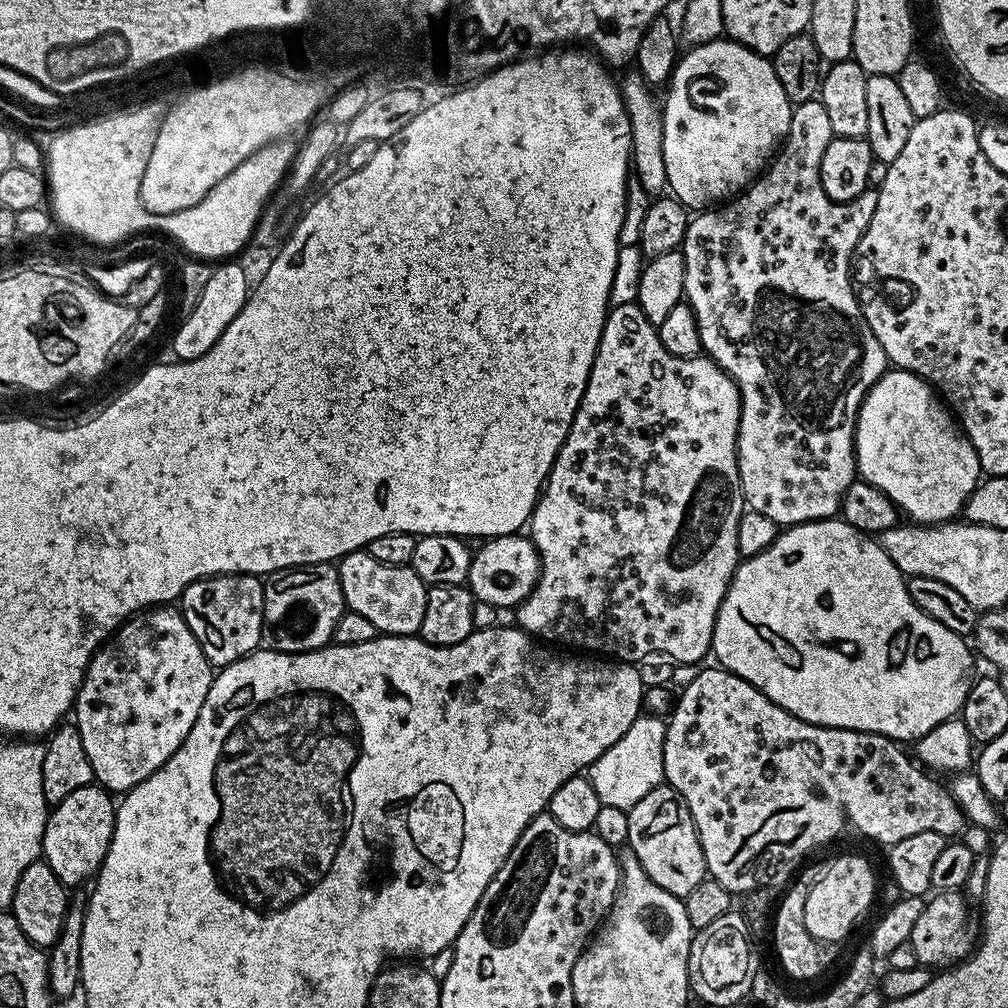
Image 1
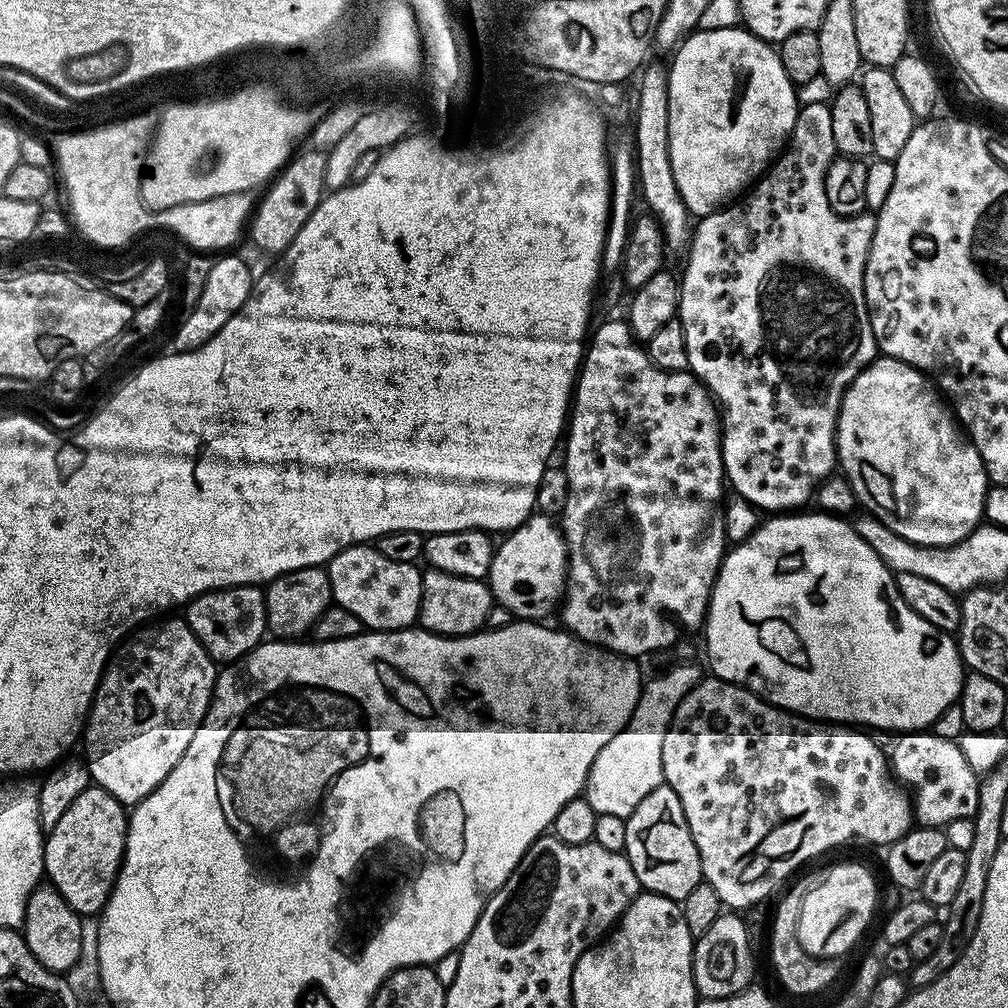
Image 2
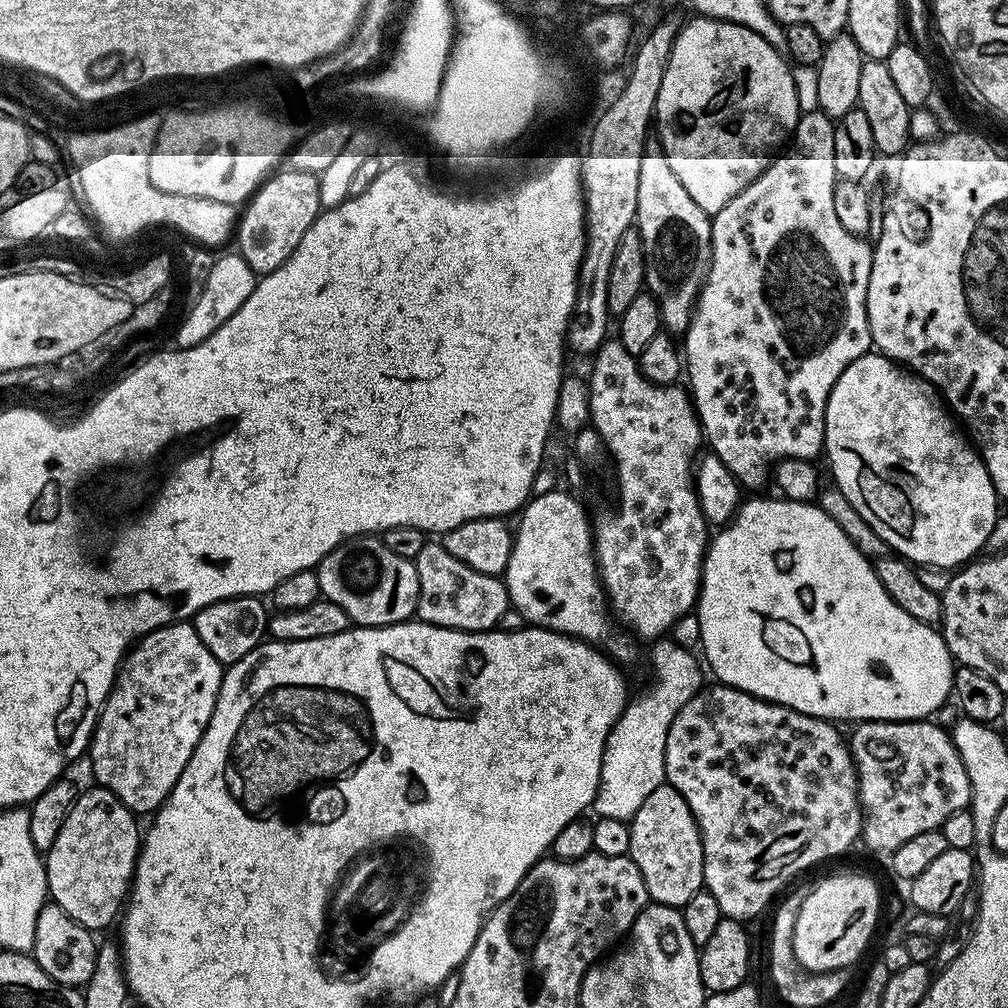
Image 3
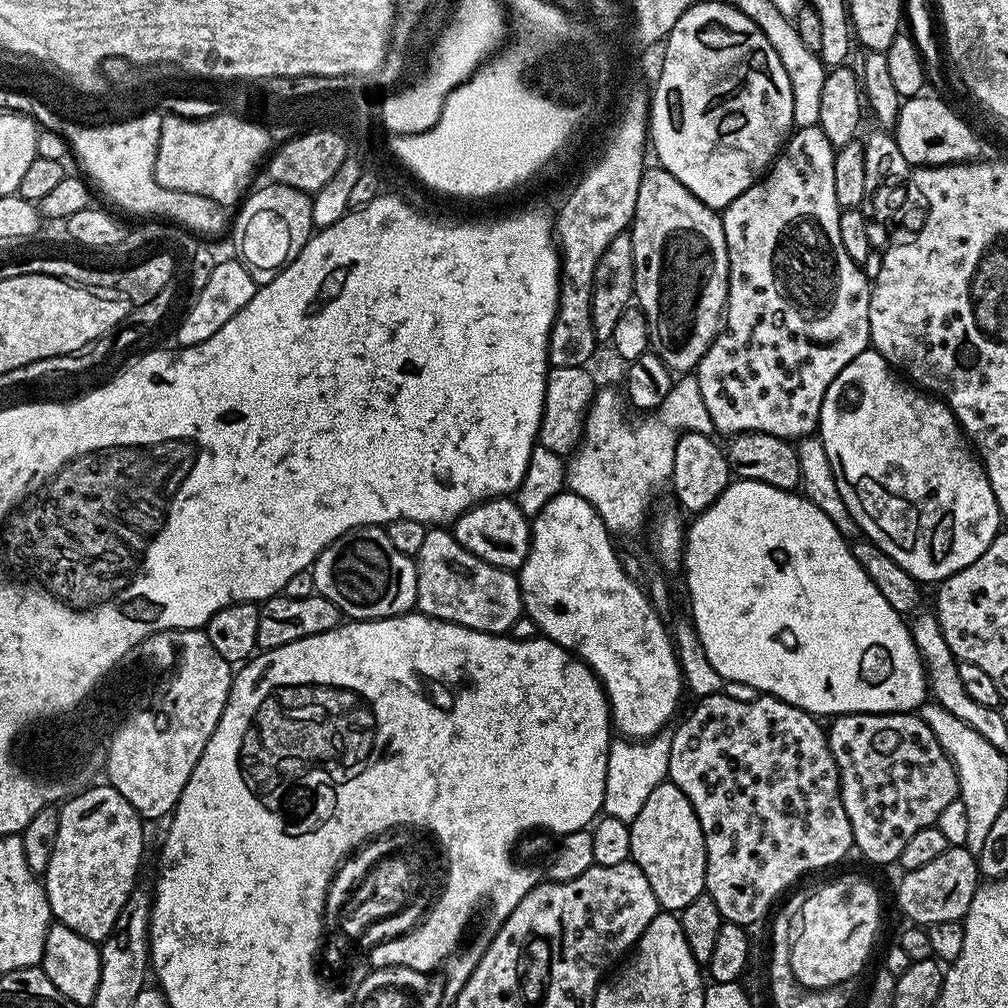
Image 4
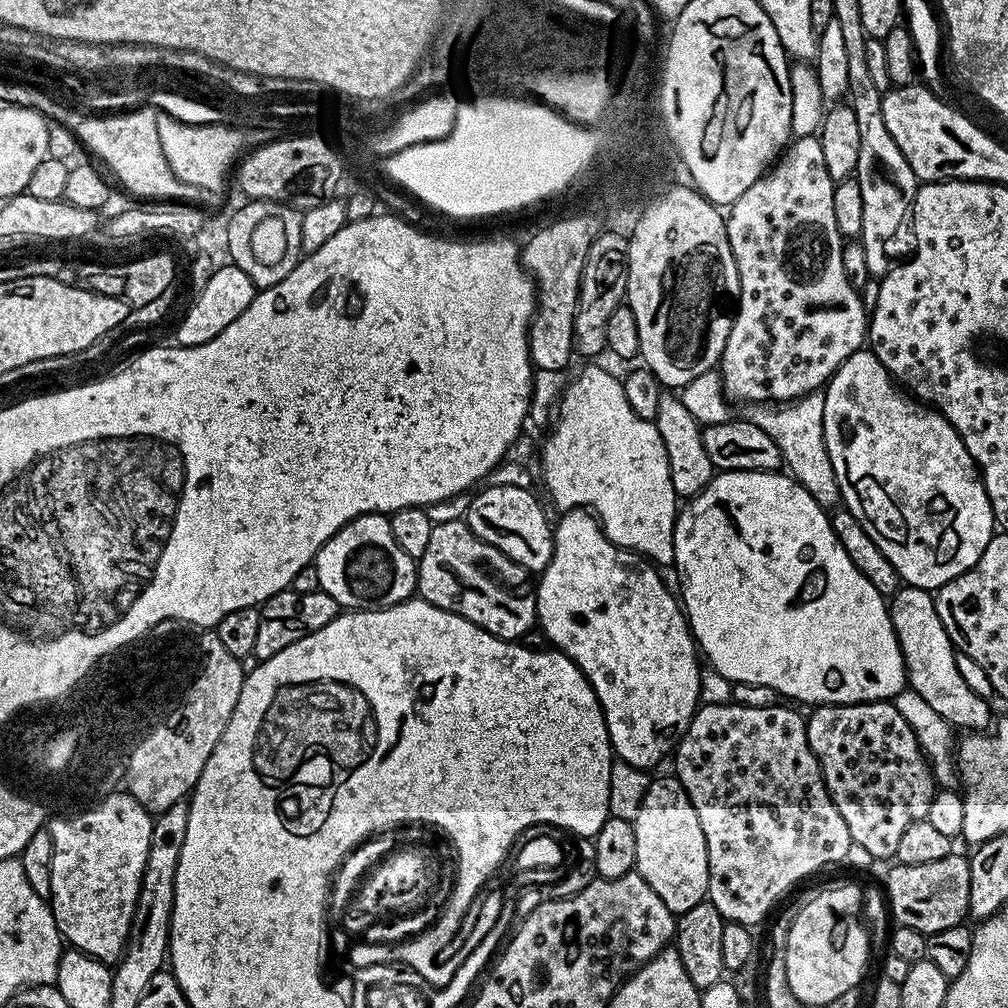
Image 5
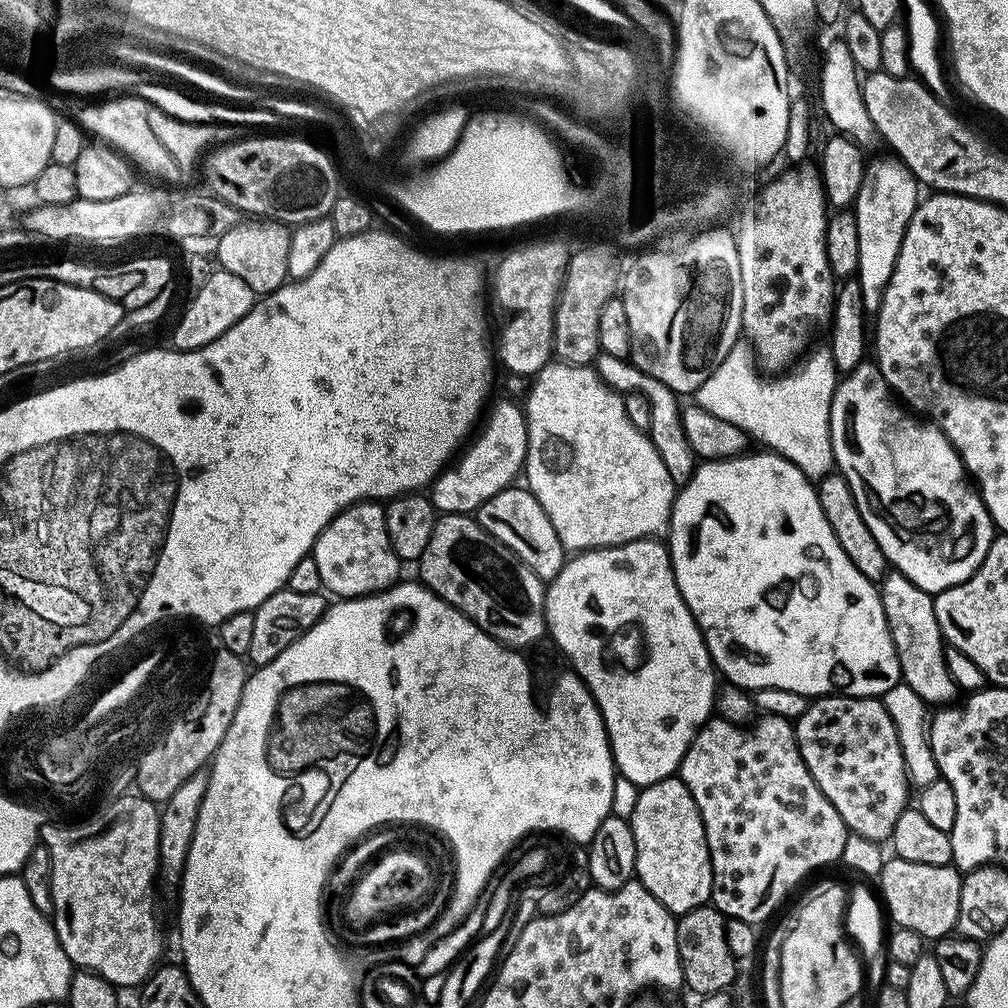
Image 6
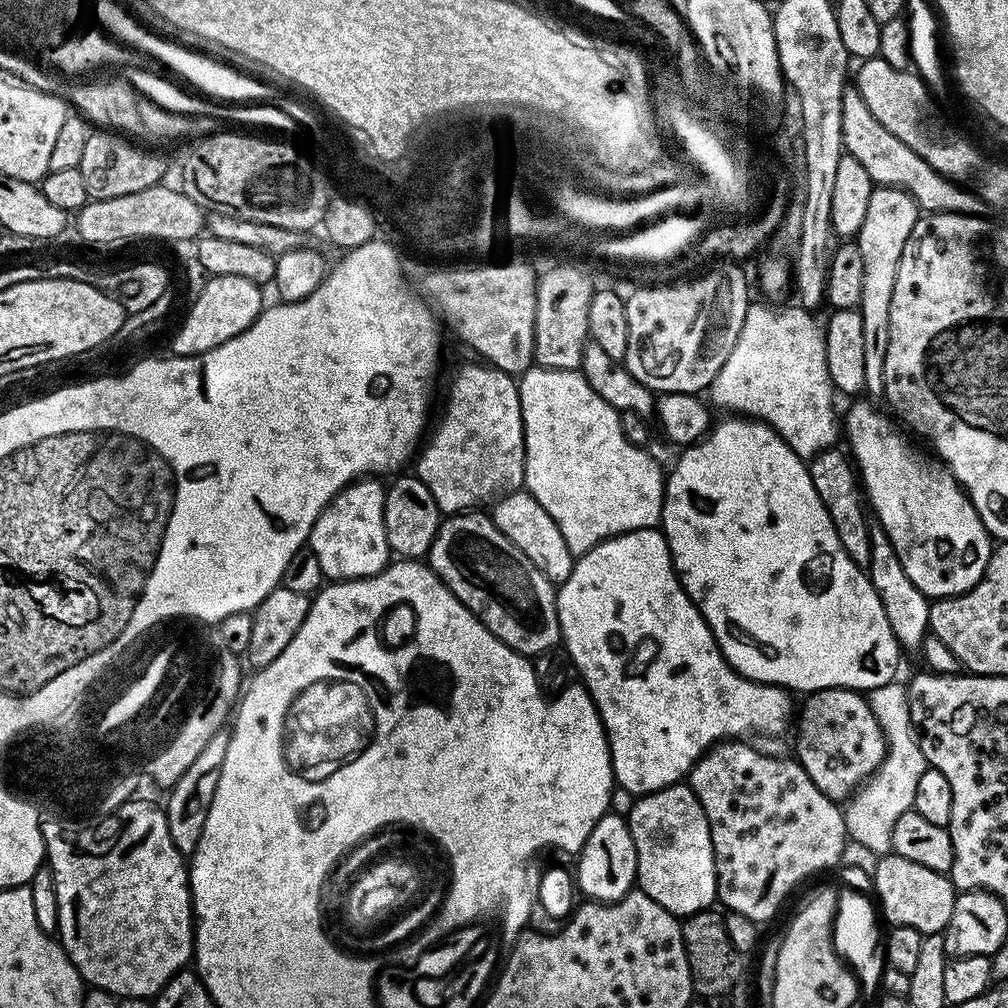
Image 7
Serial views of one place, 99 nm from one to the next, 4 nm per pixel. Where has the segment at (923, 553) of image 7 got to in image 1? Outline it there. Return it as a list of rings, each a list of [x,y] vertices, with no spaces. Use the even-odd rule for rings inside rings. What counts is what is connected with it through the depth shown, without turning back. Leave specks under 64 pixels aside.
[[[889,370],[866,394],[856,419],[856,470],[859,479],[882,490],[904,512],[909,521],[920,526],[952,522],[963,513],[964,504],[982,479],[980,459],[964,435],[955,415],[927,380],[912,372]]]

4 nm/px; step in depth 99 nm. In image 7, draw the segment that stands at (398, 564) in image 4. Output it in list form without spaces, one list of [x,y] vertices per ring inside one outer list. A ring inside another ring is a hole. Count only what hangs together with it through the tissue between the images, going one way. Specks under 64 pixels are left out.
[[[361,478],[354,484],[348,484],[322,510],[318,522],[314,522],[312,532],[308,536],[307,547],[314,550],[318,563],[322,566],[325,581],[365,580],[367,576],[378,574],[390,563],[390,549],[384,525],[385,485],[376,478]]]

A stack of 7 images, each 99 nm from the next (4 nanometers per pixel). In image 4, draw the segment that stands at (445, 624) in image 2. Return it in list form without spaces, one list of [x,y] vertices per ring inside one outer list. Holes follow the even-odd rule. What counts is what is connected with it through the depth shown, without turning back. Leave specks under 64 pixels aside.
[[[444,526],[429,527],[416,561],[416,608],[425,616],[470,630],[511,633],[524,612],[520,581],[515,571],[499,568],[466,550]]]

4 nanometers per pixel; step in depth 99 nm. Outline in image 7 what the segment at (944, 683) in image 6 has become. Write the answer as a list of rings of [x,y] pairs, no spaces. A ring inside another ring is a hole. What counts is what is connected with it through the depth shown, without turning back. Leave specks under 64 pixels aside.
[[[879,526],[869,527],[870,534],[870,562],[866,569],[866,575],[871,580],[874,590],[878,594],[878,602],[882,602],[884,615],[890,622],[890,630],[894,638],[899,642],[905,653],[919,653],[924,644],[924,637],[929,635],[928,619],[930,618],[930,600],[925,596],[914,582],[906,574],[890,538]]]

